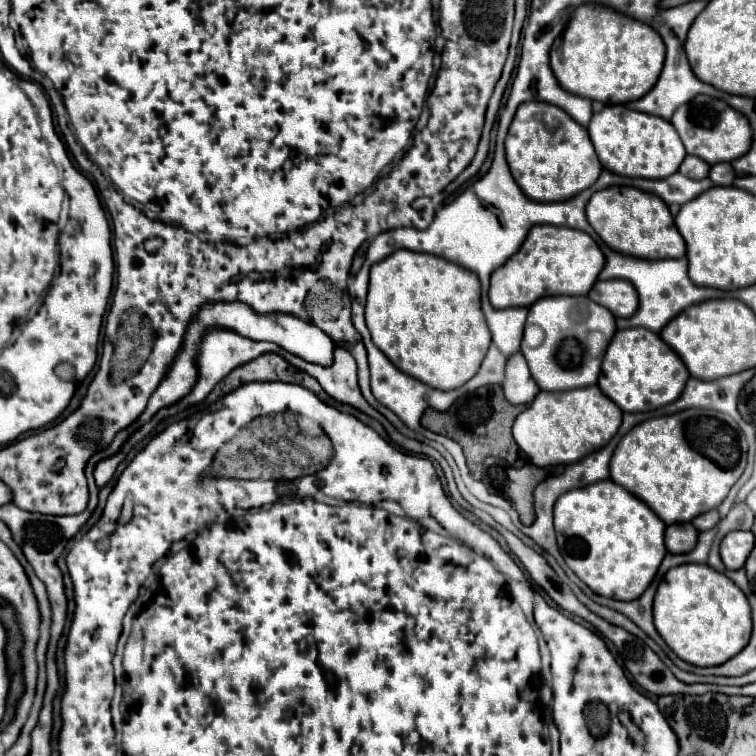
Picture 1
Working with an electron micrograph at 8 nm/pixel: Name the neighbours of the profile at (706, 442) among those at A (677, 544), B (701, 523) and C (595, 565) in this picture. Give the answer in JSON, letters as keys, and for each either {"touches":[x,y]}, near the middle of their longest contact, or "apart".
{"A":{"touches":[678,522]},"B":{"touches":[703,512]},"C":{"touches":[640,500]}}

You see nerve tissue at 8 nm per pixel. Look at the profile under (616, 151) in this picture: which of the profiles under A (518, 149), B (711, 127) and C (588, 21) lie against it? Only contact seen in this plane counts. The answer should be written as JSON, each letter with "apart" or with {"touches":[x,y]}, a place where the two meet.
{"A":{"touches":[594,147]},"B":{"touches":[678,137]},"C":{"touches":[615,103]}}

